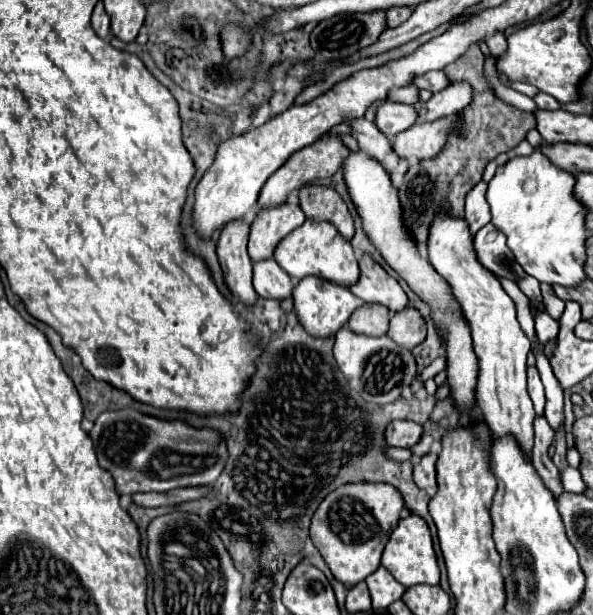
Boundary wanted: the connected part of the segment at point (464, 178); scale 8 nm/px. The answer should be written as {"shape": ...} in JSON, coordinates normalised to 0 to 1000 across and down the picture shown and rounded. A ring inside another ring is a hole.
{"shape":[[[801,73],[788,83],[788,89],[781,89],[781,96],[747,112],[754,122],[761,122],[761,132],[788,128],[801,141],[801,167],[794,167],[794,174],[781,177],[777,184],[781,200],[788,200],[791,207],[791,216],[761,220],[761,226],[754,229],[754,239],[734,259],[713,259],[713,262],[693,265],[673,304],[680,363],[686,376],[693,376],[693,385],[707,402],[720,392],[723,372],[740,346],[757,346],[761,353],[781,353],[784,317],[811,294],[815,272],[838,252],[858,242],[868,242],[879,229],[885,229],[889,216],[906,207],[902,187],[879,180],[845,164],[835,154],[831,141],[818,128],[815,106],[818,106],[818,89]]]}

